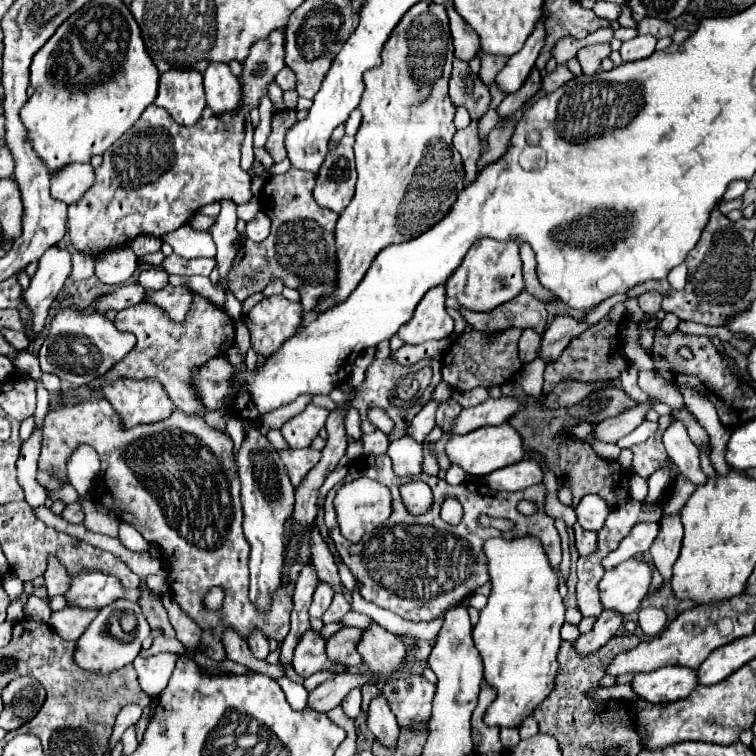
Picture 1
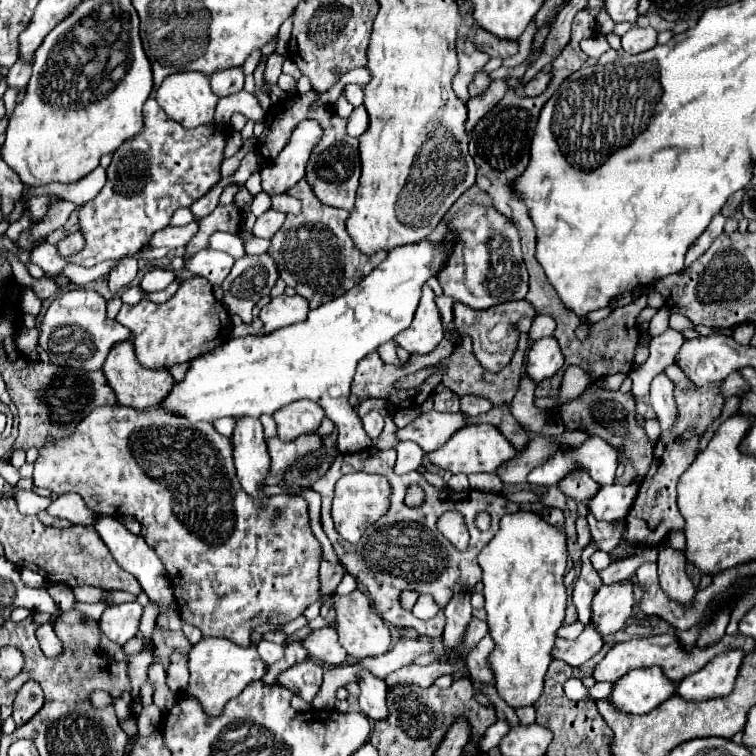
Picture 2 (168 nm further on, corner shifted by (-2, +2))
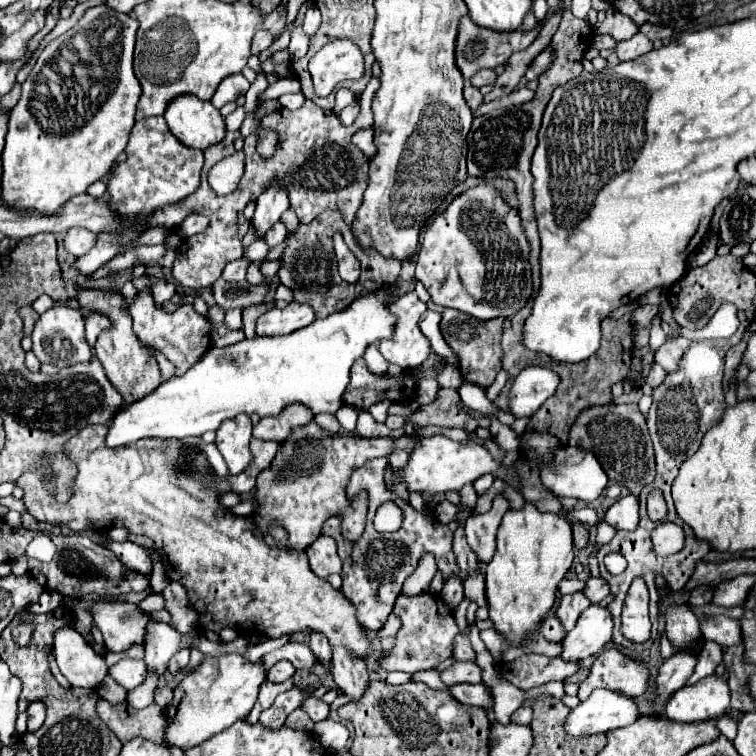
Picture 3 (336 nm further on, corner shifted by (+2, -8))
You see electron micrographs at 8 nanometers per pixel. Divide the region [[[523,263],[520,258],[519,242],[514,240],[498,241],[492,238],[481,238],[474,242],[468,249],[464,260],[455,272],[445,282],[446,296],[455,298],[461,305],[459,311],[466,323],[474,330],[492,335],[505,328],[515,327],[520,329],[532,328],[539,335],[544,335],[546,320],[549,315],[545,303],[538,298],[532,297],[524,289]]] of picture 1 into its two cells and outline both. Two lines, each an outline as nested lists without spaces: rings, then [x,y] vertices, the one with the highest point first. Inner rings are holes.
[[[481,238],[470,246],[460,266],[445,282],[446,296],[455,298],[465,310],[494,310],[525,290],[522,270],[519,242]]]
[[[525,289],[518,296],[505,304],[500,304],[494,310],[472,311],[462,307],[459,312],[474,330],[490,335],[510,327],[532,328],[539,335],[544,335],[549,315],[546,310],[545,303],[532,297]]]

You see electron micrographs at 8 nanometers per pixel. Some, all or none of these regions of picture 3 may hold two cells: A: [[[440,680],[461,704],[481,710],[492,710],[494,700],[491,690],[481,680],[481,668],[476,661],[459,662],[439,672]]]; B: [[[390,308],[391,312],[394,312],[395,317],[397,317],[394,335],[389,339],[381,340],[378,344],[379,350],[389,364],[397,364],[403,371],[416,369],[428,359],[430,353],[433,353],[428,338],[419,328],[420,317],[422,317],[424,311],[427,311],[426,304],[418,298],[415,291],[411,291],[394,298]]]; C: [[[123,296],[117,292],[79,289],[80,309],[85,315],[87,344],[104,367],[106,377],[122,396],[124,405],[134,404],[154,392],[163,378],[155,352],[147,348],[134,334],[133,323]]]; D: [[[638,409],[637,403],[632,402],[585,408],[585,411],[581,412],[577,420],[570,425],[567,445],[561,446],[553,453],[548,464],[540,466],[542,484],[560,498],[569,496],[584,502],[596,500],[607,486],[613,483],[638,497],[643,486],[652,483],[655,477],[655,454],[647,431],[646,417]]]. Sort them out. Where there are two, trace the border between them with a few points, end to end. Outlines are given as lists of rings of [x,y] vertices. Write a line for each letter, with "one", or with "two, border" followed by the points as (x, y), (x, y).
A: two, border (481, 682), (456, 683), (448, 688)
B: one
C: two, border (84, 314), (86, 312), (102, 312), (111, 321), (111, 327), (95, 340), (94, 346)
D: two, border (566, 445), (582, 447), (590, 451), (602, 467), (610, 483)

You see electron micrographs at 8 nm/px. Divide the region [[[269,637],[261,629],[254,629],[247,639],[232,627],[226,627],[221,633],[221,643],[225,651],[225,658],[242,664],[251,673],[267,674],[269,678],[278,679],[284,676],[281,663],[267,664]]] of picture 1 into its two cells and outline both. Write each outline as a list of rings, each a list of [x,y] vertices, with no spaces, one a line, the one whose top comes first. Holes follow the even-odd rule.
[[[226,627],[222,631],[221,643],[225,651],[225,658],[246,666],[251,673],[267,674],[272,679],[284,676],[281,663],[271,665],[265,660],[256,659],[248,647],[247,639],[242,637],[235,628]]]
[[[254,629],[247,637],[248,647],[252,651],[252,655],[256,659],[264,660],[268,657],[271,650],[269,650],[269,637],[261,629]]]

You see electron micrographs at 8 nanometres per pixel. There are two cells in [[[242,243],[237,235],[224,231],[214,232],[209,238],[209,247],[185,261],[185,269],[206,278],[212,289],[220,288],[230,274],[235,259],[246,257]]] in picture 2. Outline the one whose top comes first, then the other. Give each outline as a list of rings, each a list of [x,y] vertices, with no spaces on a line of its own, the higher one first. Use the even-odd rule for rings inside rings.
[[[224,231],[214,232],[209,238],[209,248],[226,252],[234,259],[246,257],[246,250],[244,250],[244,244],[242,243],[240,237]]]
[[[206,247],[185,261],[185,269],[197,276],[206,278],[212,289],[220,288],[230,274],[235,259],[221,250]]]

